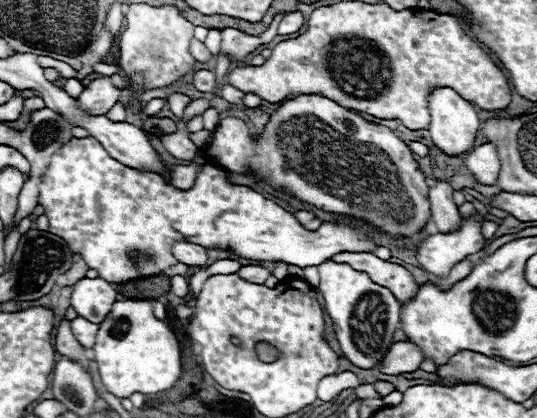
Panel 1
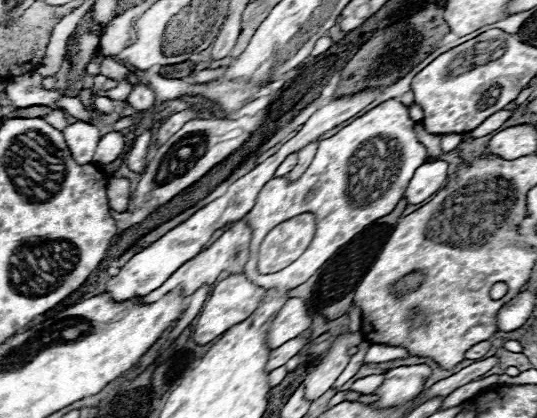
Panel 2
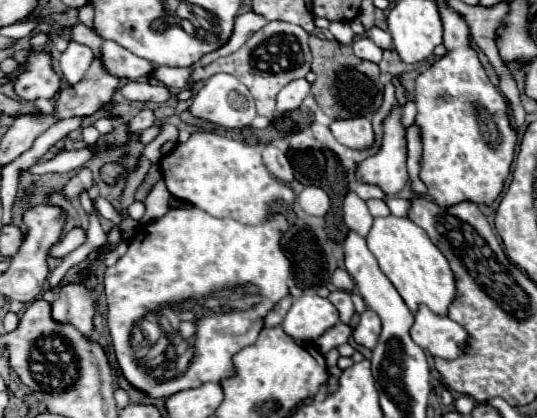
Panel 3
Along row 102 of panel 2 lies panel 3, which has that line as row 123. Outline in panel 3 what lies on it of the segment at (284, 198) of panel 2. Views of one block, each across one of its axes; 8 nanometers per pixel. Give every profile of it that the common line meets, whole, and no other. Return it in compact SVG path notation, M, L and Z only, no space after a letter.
M394 106L390 114L382 122L382 140L378 144L378 152L360 164L356 164L356 182L362 184L374 184L382 188L386 196L398 194L404 184L408 182L408 172L406 172L406 140L404 140L404 126L402 126L402 108Z

